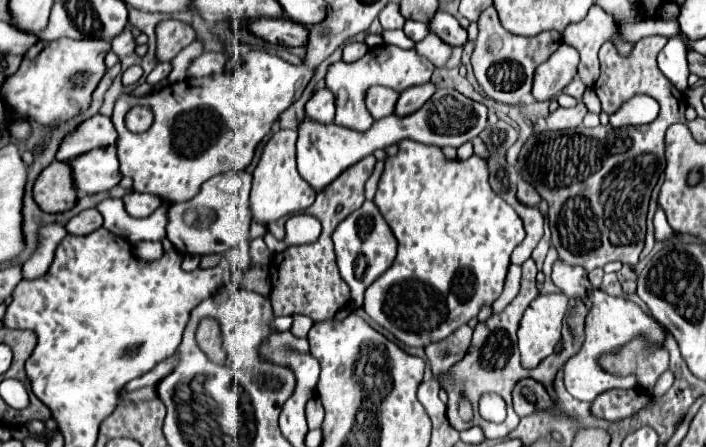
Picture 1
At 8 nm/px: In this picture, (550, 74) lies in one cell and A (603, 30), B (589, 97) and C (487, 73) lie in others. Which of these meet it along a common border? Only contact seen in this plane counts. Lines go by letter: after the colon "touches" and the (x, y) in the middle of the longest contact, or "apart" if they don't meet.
A: touches (576, 51)
B: apart
C: touches (542, 63)

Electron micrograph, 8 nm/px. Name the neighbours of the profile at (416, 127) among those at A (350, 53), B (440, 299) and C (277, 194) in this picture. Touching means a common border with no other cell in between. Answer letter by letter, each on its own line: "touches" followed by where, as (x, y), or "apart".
A: apart
B: touches (420, 142)
C: touches (298, 170)

